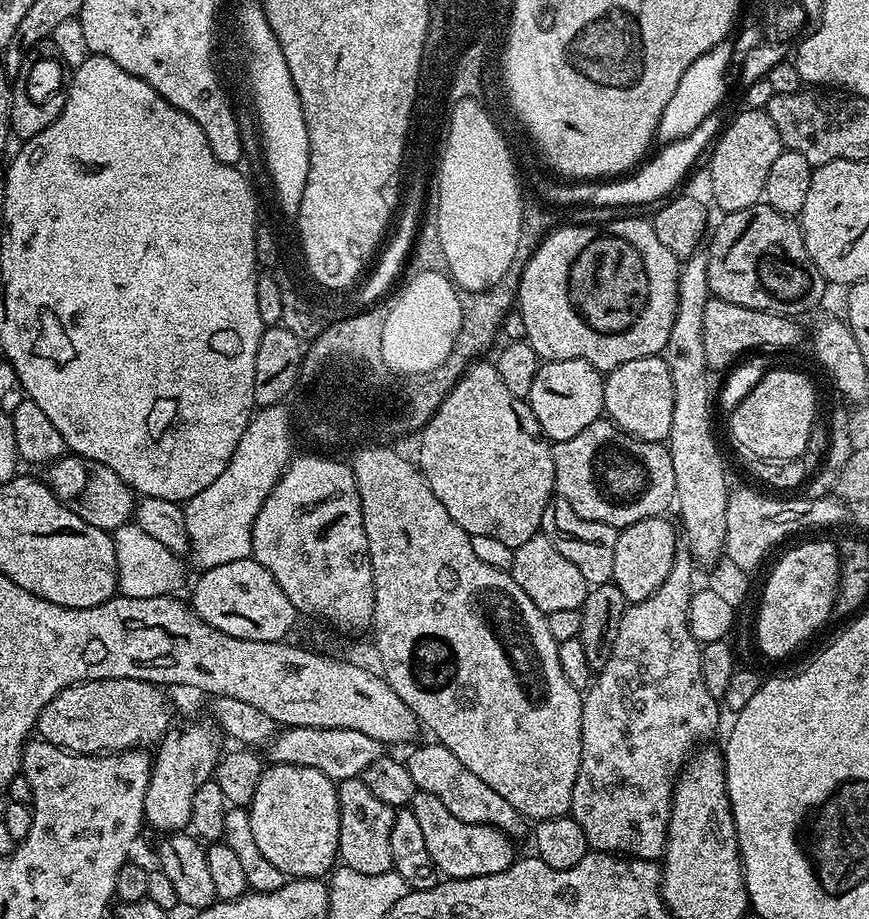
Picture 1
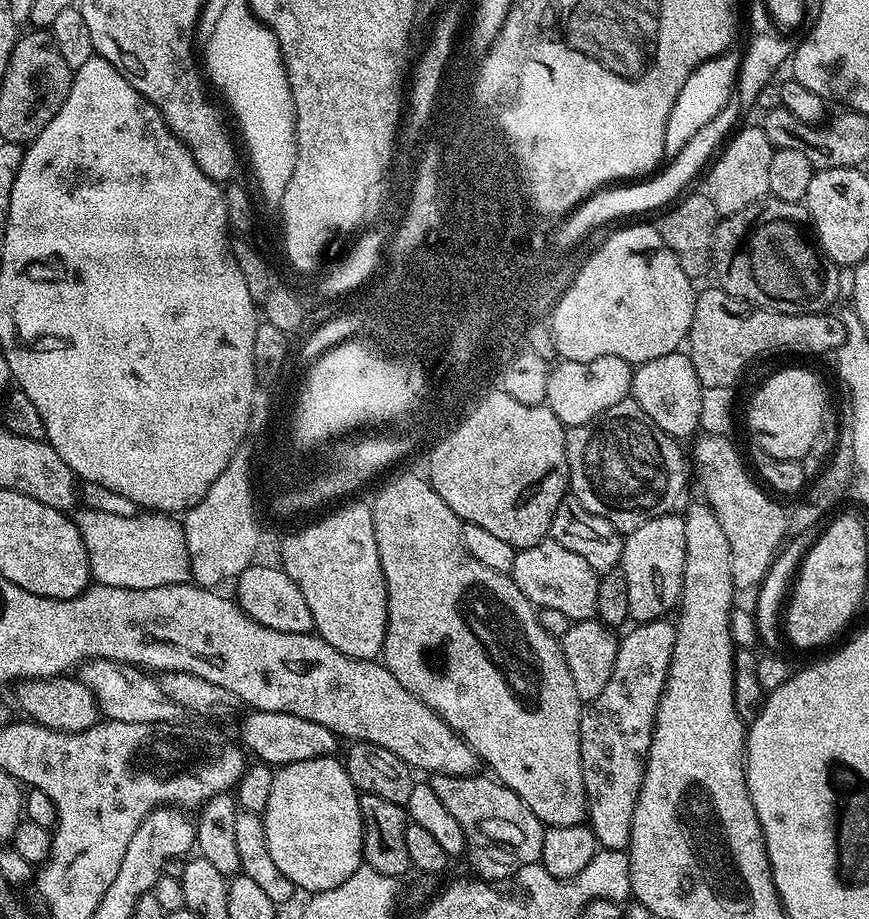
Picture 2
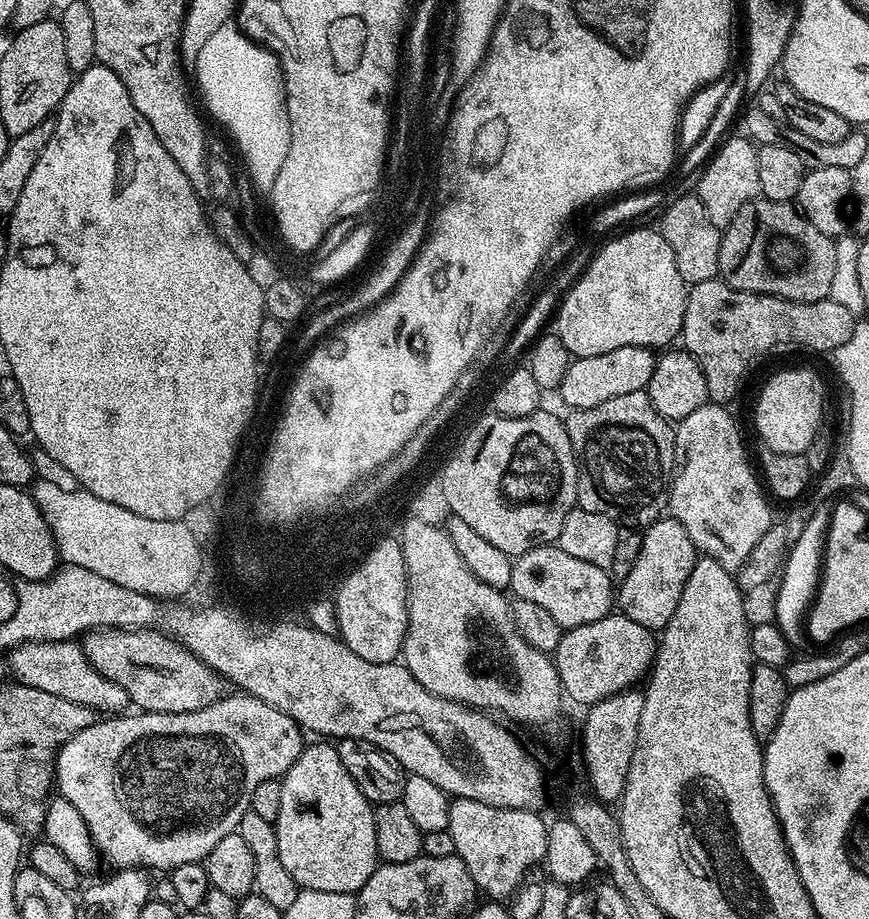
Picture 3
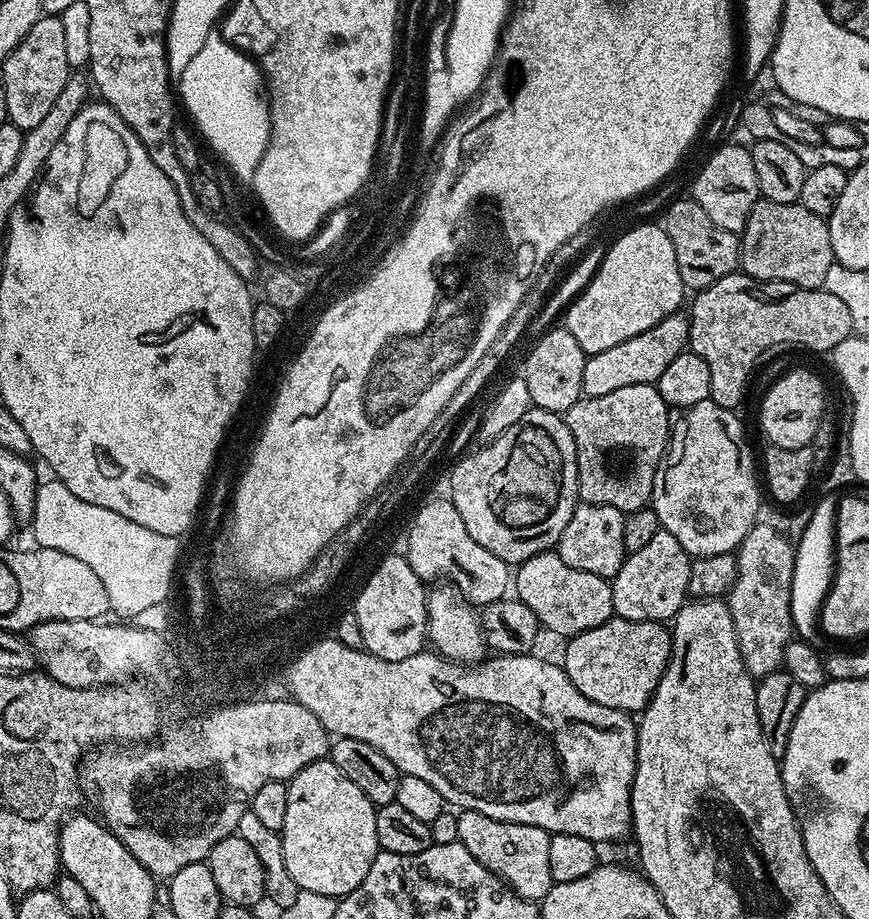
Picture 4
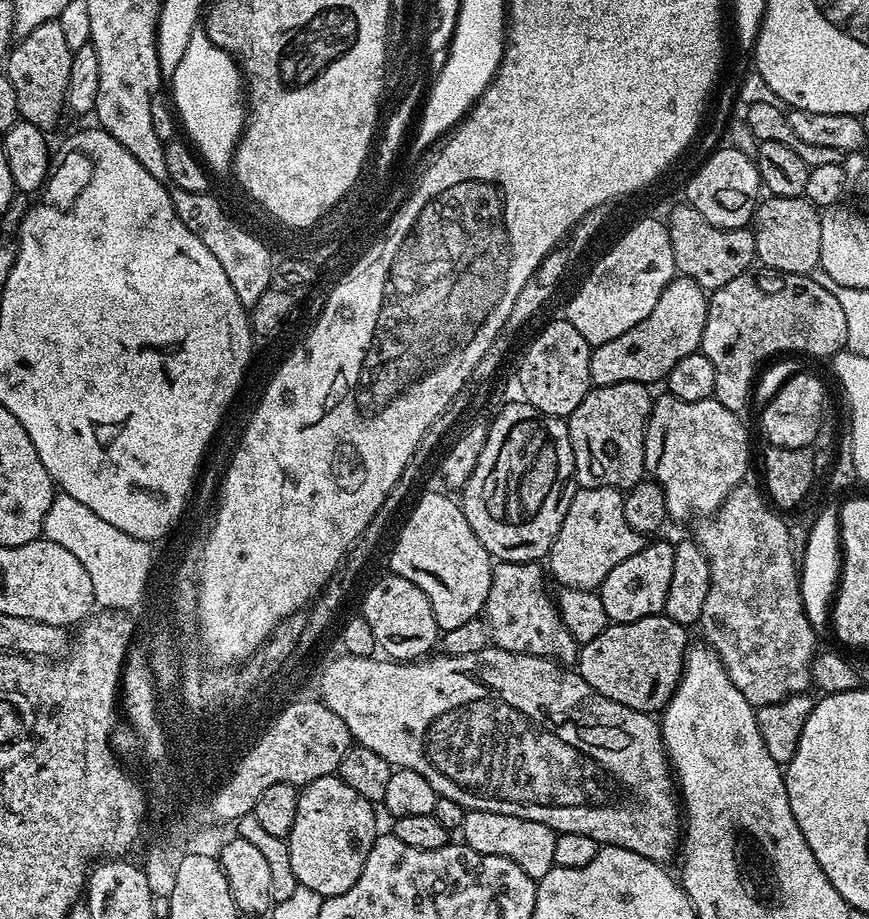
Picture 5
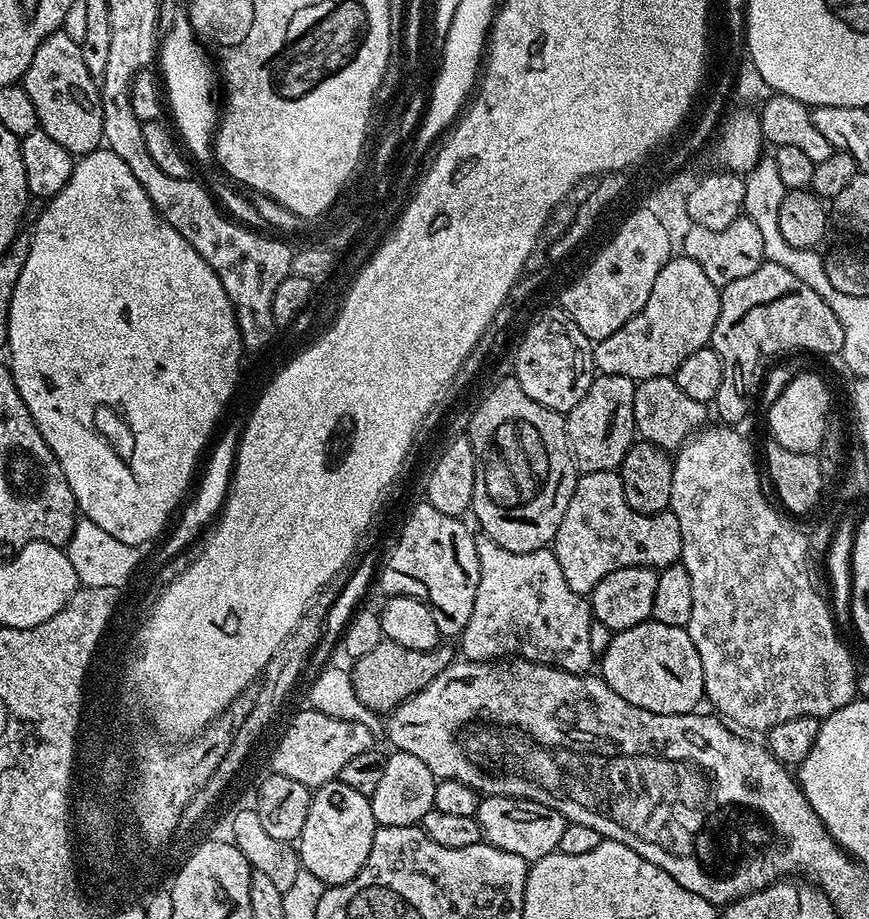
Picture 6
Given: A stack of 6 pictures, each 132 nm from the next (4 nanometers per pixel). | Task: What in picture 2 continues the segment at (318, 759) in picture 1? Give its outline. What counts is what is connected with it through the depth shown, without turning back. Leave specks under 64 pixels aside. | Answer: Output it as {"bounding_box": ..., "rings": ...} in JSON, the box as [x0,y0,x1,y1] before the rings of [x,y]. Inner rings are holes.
{"bounding_box":[78,660,336,766],"rings":[[[89,660],[79,665],[78,679],[96,696],[96,707],[101,717],[143,724],[174,724],[181,719],[181,708],[170,698],[166,698],[159,679],[134,664]],[[249,711],[240,724],[240,740],[249,753],[252,752],[257,761],[269,766],[283,766],[294,762],[306,762],[310,758],[336,756],[336,733],[326,730],[326,726],[318,726],[318,722],[310,722],[310,718],[298,718],[298,714],[289,712],[257,712]]]}

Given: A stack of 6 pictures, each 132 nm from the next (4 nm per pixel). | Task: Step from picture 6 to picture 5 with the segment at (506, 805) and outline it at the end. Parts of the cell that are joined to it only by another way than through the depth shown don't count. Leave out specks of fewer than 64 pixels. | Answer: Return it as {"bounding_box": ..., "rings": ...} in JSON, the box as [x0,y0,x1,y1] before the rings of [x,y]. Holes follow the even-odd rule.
{"bounding_box":[462,810,557,880],"rings":[[[468,810],[464,813],[462,829],[463,843],[478,850],[482,854],[494,854],[502,858],[510,858],[530,879],[540,880],[554,867],[554,842],[557,832],[542,822],[530,822],[530,818],[514,818],[506,814],[494,814],[482,810]]]}

